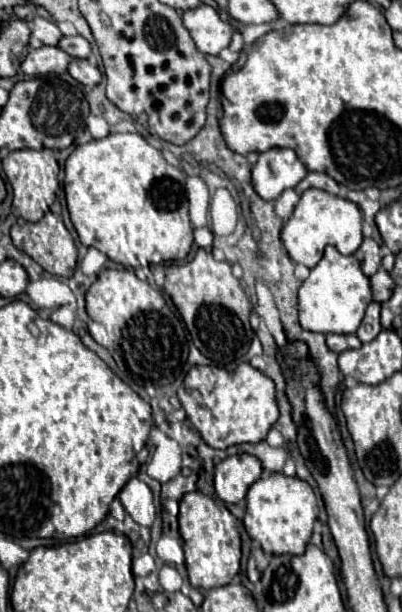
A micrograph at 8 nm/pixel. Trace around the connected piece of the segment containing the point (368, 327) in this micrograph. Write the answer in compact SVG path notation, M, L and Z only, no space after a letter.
M369 303L367 311L365 311L365 319L361 321L361 327L357 329L357 337L361 339L361 343L369 343L379 335L379 331L381 331L379 309L381 309L379 303Z

